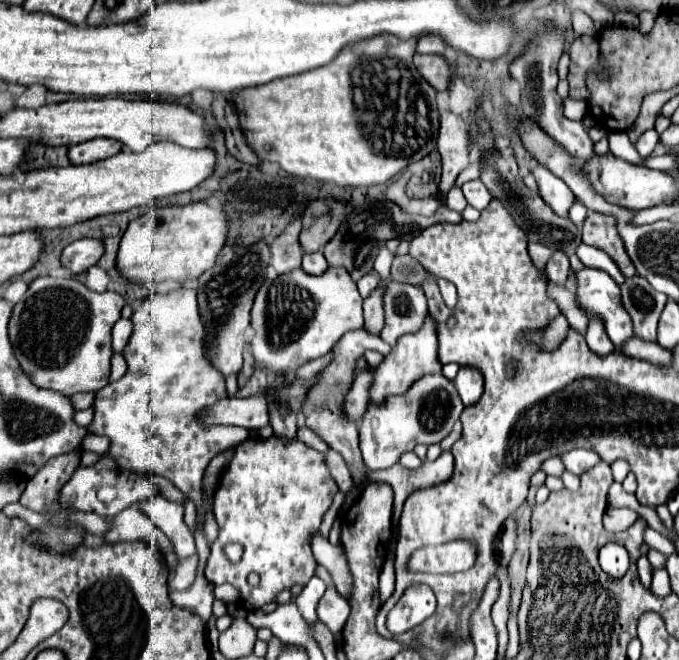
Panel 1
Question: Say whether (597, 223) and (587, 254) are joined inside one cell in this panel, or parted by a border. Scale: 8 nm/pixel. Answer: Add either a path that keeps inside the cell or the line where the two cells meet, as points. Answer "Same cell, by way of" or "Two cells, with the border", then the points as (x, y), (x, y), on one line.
Two cells, with the border (582, 242), (608, 253), (625, 278)

